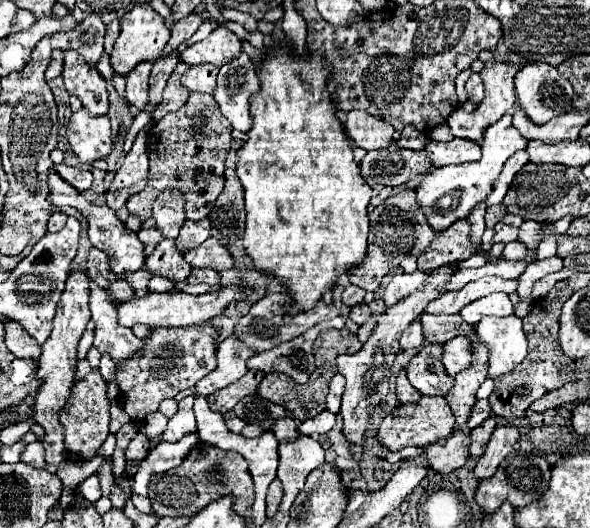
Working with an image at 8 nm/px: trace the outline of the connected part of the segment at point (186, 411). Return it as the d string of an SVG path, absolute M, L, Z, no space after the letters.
M188 396L178 404L178 412L168 420L168 426L164 428L164 432L160 436L156 436L154 440L150 440L148 452L154 450L154 446L160 442L178 442L182 436L196 432L196 420L194 420L192 404L194 404L194 396Z

